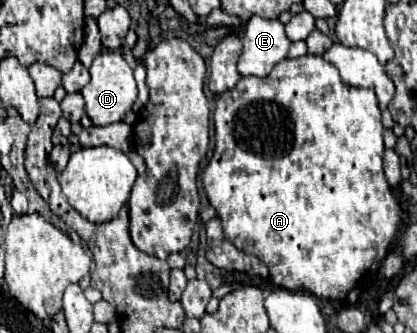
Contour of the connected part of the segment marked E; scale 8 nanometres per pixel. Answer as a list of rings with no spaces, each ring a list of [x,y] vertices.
[[[251,16],[243,28],[243,54],[237,64],[239,74],[265,78],[277,62],[287,58],[289,46],[291,40],[279,20]]]

